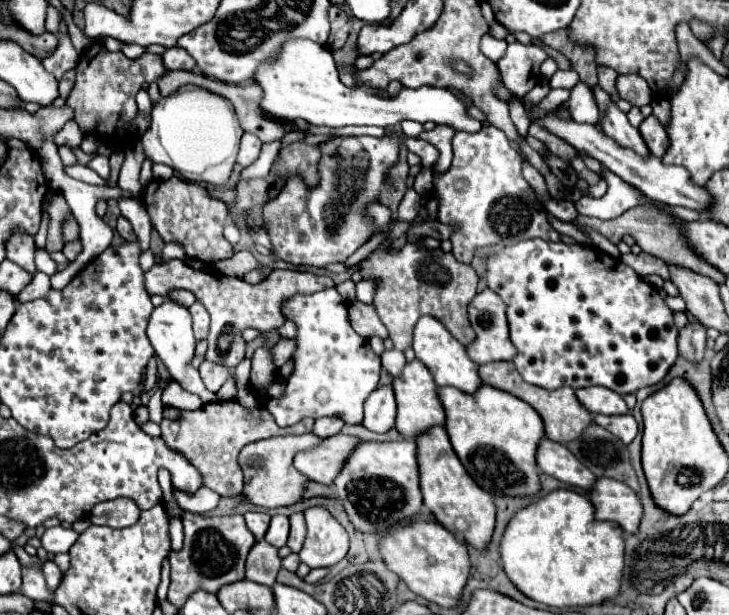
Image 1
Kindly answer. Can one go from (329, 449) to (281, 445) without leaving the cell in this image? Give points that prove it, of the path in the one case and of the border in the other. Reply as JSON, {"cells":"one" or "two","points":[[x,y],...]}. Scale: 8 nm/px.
{"cells":"two","points":[[311,481],[294,466],[293,459],[298,452],[316,448],[325,438]]}

